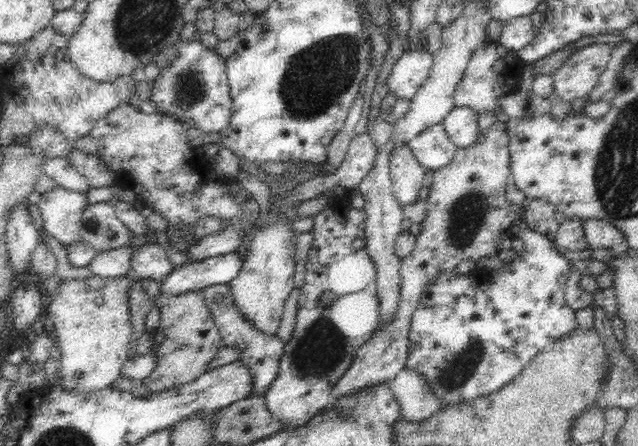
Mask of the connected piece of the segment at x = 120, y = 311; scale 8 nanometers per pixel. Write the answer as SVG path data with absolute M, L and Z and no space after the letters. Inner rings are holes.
M132 275L122 277L88 277L88 279L61 279L59 292L50 298L49 307L45 308L44 318L56 339L56 345L62 353L58 359L58 376L62 380L58 384L62 389L72 393L92 393L110 388L120 377L120 369L124 361L129 358L129 341L132 337L132 324L130 321L129 289Z

